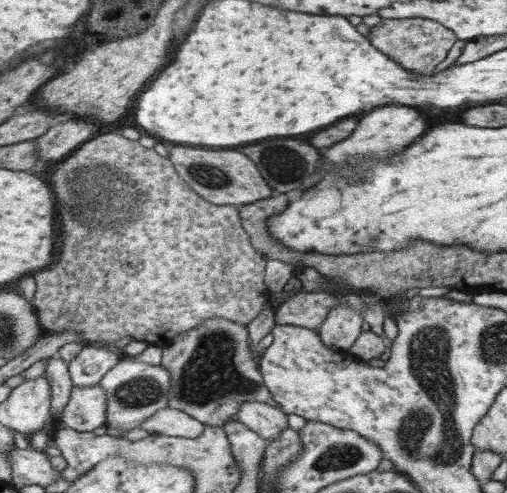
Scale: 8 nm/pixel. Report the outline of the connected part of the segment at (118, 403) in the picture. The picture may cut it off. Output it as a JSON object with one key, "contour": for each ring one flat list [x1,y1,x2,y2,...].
{"contour":[[135,356,123,359,113,369,110,369,100,381,100,386,105,388,108,399,108,423,106,426,123,429,139,428,149,417,153,417,158,411,169,408,169,393,173,385,169,368,161,363,151,365,143,361,135,361]]}

